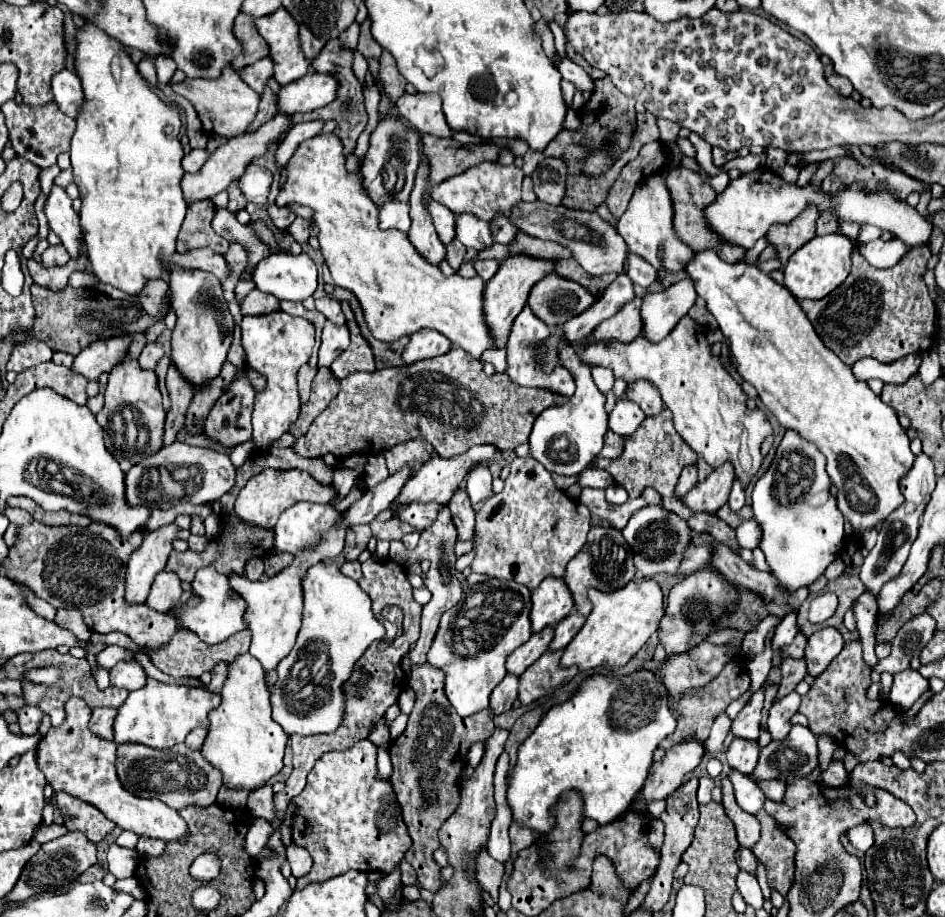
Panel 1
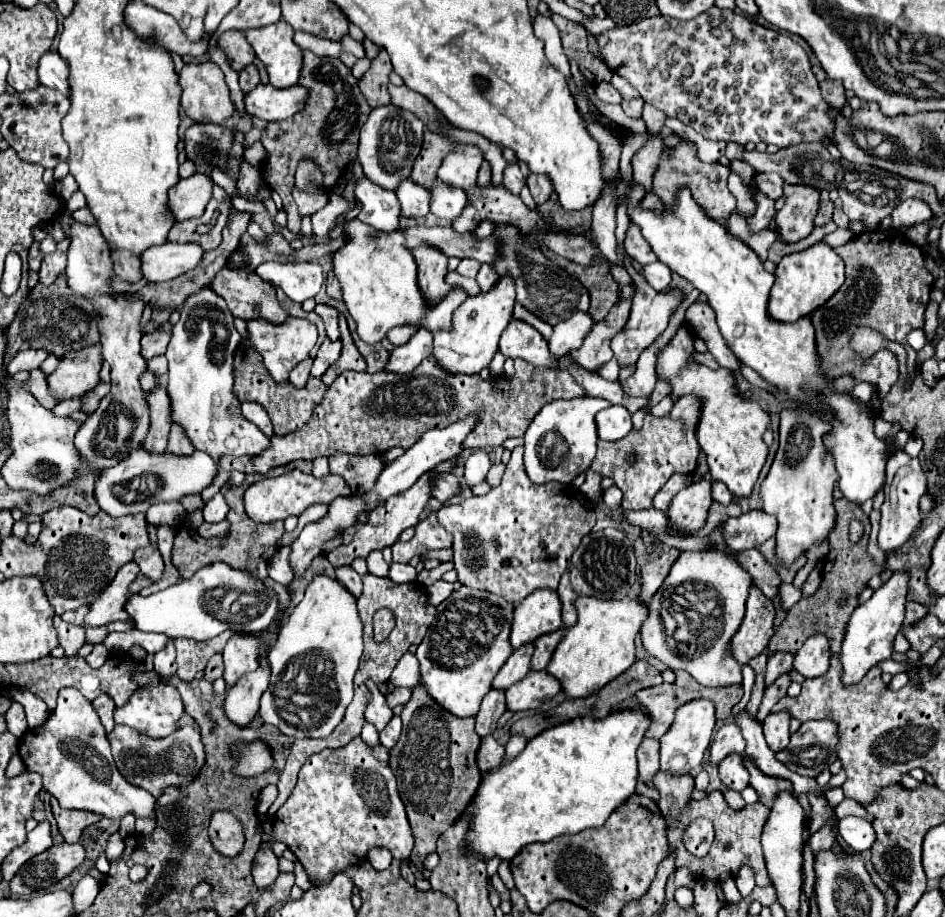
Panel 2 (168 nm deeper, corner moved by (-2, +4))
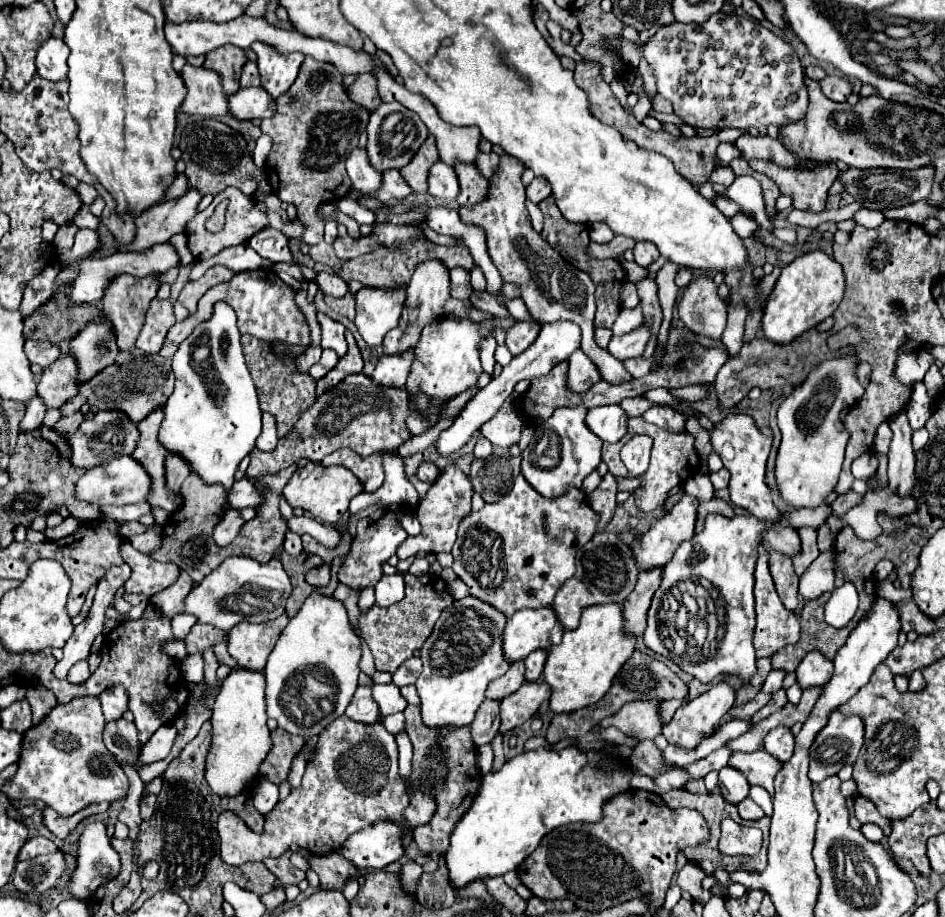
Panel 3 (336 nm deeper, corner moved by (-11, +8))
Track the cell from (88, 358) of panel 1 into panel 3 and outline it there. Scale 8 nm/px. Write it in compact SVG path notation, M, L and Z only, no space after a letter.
M61 355L55 363L43 369L41 379L37 381L37 397L43 399L47 409L61 407L67 399L77 395L79 385L75 381L77 365L69 355Z

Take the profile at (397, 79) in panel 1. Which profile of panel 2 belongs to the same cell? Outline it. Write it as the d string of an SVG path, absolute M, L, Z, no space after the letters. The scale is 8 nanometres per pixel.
M382 49L378 57L372 61L370 69L360 79L360 89L366 95L370 107L382 107L390 103L390 93L388 93L390 73L392 73L392 63L388 53Z

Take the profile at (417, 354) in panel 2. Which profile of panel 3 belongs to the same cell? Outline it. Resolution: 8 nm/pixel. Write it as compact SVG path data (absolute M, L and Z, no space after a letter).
M407 351L407 355L383 355L377 361L377 367L371 375L373 383L381 387L403 387L407 381L407 371L411 369L411 357L413 351Z

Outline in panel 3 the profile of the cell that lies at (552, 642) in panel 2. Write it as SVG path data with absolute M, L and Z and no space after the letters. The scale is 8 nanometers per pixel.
M533 651L525 657L525 681L539 681L543 673L543 663L547 659L547 651Z

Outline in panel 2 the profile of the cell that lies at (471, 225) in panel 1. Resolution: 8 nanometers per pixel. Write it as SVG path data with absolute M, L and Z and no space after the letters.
M436 183L432 185L432 191L434 191L434 199L432 199L432 213L440 219L446 219L446 221L454 221L462 215L464 207L468 205L468 197L464 191L458 191L456 187L446 187L446 183Z

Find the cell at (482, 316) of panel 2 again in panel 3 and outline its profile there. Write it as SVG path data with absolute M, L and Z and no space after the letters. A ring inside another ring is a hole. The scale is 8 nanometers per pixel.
M441 317L441 319L435 319L433 323L425 325L425 329L421 333L421 341L415 347L413 365L411 365L407 383L405 383L405 391L409 393L409 411L411 411L407 415L405 425L407 425L407 431L411 437L421 435L427 429L431 429L437 423L445 403L477 383L477 377L483 373L481 361L479 361L479 347L477 347L479 343L477 341L487 337L491 331L493 331L491 319L481 325L475 325L469 319L451 321L451 319ZM417 391L421 391L429 399L427 411L417 409L417 405L415 405Z

